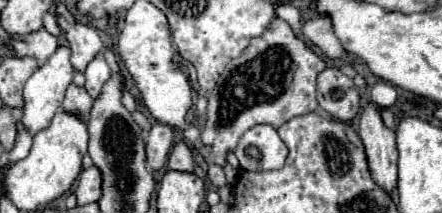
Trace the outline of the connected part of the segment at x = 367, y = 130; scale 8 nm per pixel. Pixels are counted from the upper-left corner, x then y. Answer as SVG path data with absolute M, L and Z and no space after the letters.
M373 103L367 105L361 115L359 137L365 145L365 155L373 181L391 195L397 189L395 133L383 125L381 113Z

